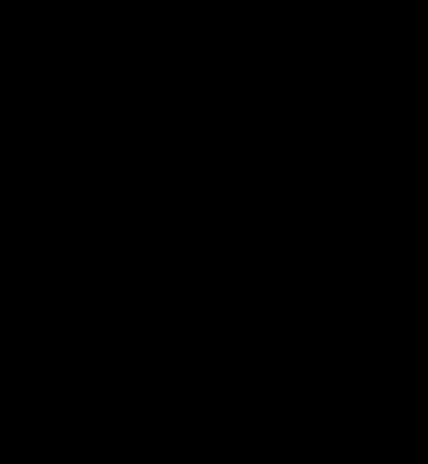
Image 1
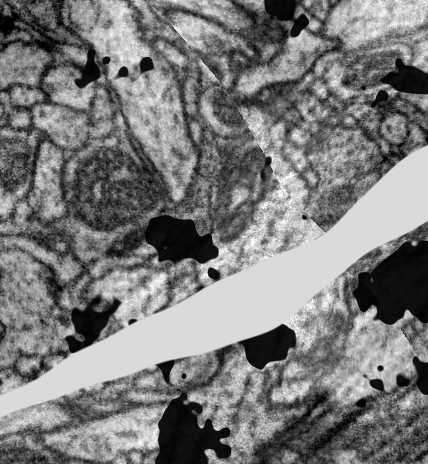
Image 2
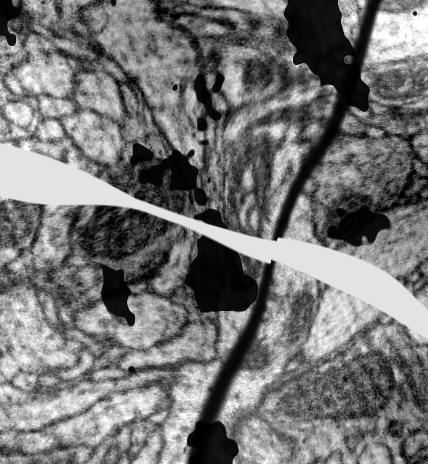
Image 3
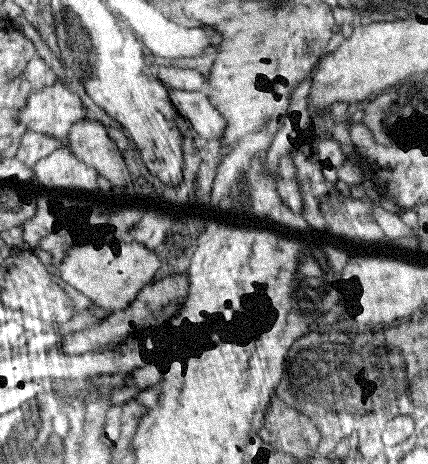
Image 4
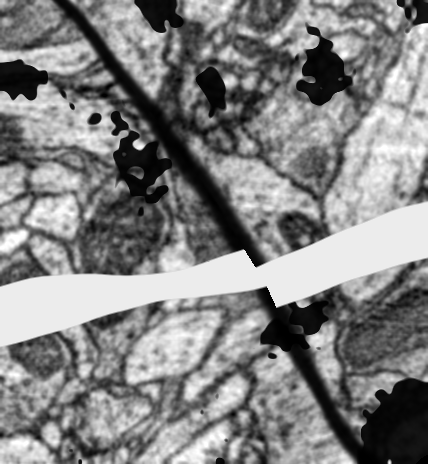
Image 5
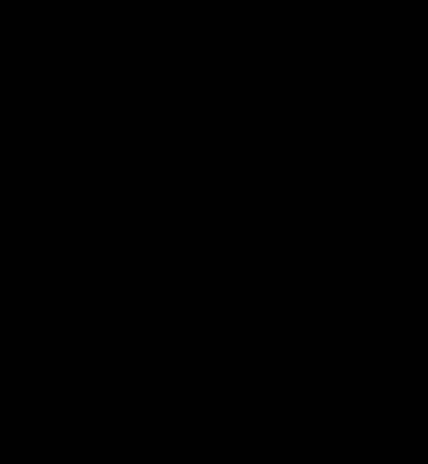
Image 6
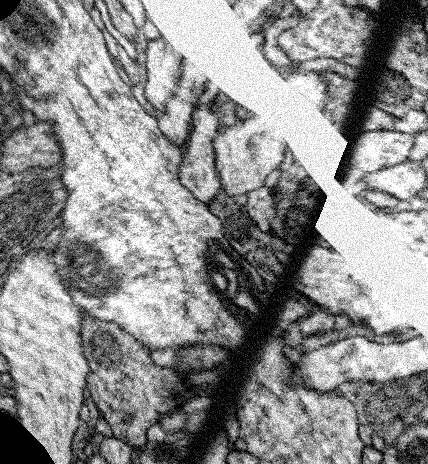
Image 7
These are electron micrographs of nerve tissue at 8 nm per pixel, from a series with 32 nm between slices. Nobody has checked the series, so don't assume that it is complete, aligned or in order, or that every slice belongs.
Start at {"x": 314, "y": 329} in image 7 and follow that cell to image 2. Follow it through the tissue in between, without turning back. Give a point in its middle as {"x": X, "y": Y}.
{"x": 175, "y": 56}

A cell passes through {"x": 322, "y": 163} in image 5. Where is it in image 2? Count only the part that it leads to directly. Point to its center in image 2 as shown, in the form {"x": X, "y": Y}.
{"x": 348, "y": 163}

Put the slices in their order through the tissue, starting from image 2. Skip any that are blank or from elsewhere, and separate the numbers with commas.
2, 3, 7, 5, 4

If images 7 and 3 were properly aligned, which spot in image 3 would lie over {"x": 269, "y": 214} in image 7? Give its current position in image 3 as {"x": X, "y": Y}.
{"x": 175, "y": 251}

